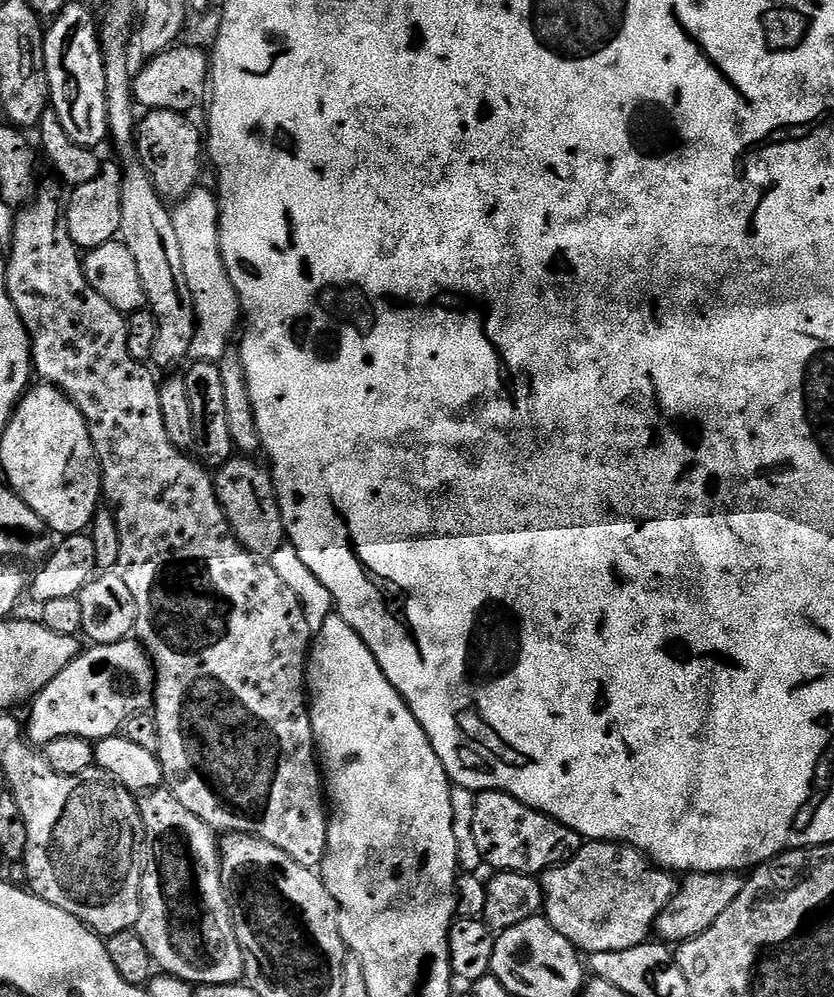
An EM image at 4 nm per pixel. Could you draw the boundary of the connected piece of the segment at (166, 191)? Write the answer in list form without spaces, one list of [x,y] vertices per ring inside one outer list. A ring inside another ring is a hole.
[[[161,108],[145,111],[136,129],[136,155],[140,165],[150,174],[157,191],[169,201],[181,201],[201,183],[202,132],[183,112]]]

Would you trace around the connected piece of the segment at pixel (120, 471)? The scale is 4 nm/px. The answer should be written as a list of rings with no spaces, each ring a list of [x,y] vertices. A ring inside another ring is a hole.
[[[55,179],[52,180],[46,181],[45,184],[43,181],[37,187],[30,203],[16,212],[12,242],[7,249],[8,265],[3,271],[6,274],[10,302],[14,310],[18,310],[18,318],[22,318],[28,336],[32,339],[32,367],[35,375],[40,376],[39,379],[43,383],[53,384],[66,393],[68,401],[78,406],[88,424],[90,442],[94,442],[94,450],[100,463],[102,496],[107,503],[109,500],[113,504],[111,507],[114,509],[118,526],[120,545],[115,571],[122,578],[122,582],[126,582],[130,594],[134,594],[134,636],[144,645],[149,658],[152,659],[154,715],[158,722],[158,755],[164,771],[164,784],[167,791],[172,792],[174,798],[178,798],[178,802],[186,806],[186,810],[190,810],[190,814],[194,814],[217,833],[245,832],[257,836],[270,842],[270,846],[278,846],[278,850],[286,850],[286,854],[290,854],[294,862],[302,862],[302,866],[313,870],[319,869],[328,845],[330,816],[326,811],[326,789],[322,783],[322,769],[316,755],[316,740],[312,737],[310,696],[306,691],[306,669],[314,639],[310,622],[306,622],[306,614],[302,610],[302,602],[298,602],[298,594],[294,594],[294,590],[290,590],[290,586],[286,586],[286,582],[278,578],[274,566],[267,559],[255,556],[238,542],[216,497],[213,473],[187,451],[176,448],[174,442],[170,442],[170,434],[166,434],[166,426],[162,426],[162,410],[158,403],[160,385],[158,377],[155,376],[157,373],[147,363],[134,359],[130,354],[125,313],[110,306],[110,302],[106,302],[106,298],[102,298],[102,294],[98,294],[98,290],[94,290],[94,286],[90,286],[90,282],[85,278],[81,249],[77,248],[74,238],[70,238],[68,217],[62,211],[66,204],[65,193],[60,193],[61,185]]]

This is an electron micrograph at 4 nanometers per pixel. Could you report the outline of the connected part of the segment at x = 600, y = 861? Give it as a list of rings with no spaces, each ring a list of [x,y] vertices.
[[[588,842],[572,860],[548,869],[542,876],[544,889],[543,915],[581,953],[630,950],[645,943],[653,935],[656,920],[662,914],[678,884],[671,871],[652,863],[643,852],[615,842]]]

